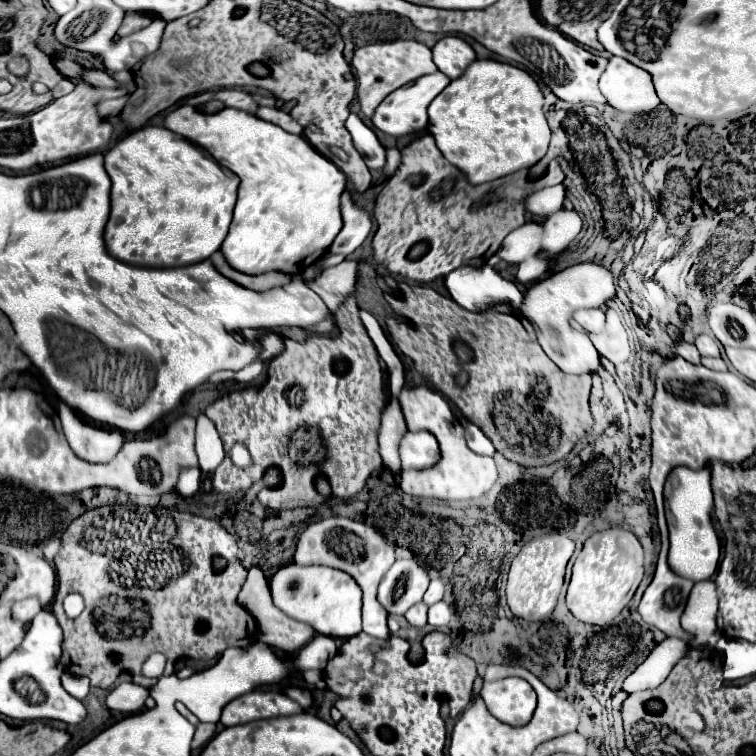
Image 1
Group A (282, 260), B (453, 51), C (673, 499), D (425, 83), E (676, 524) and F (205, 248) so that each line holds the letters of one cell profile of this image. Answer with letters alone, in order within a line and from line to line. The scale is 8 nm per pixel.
A
B
C E
D
F

